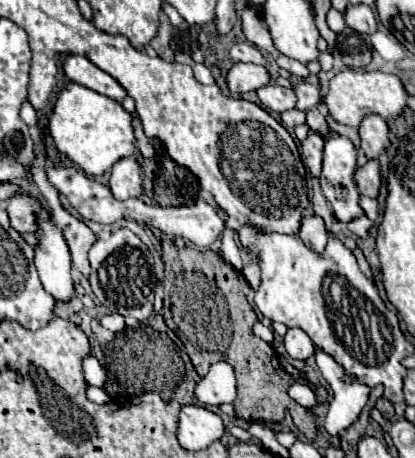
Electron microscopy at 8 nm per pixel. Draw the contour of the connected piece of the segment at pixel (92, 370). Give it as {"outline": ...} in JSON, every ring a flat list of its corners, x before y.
{"outline":[[94,356,84,358,84,376,86,376,86,382,88,382,90,386,98,386,98,388,102,388,102,386,106,384,104,368,100,366,100,362,98,362]]}

